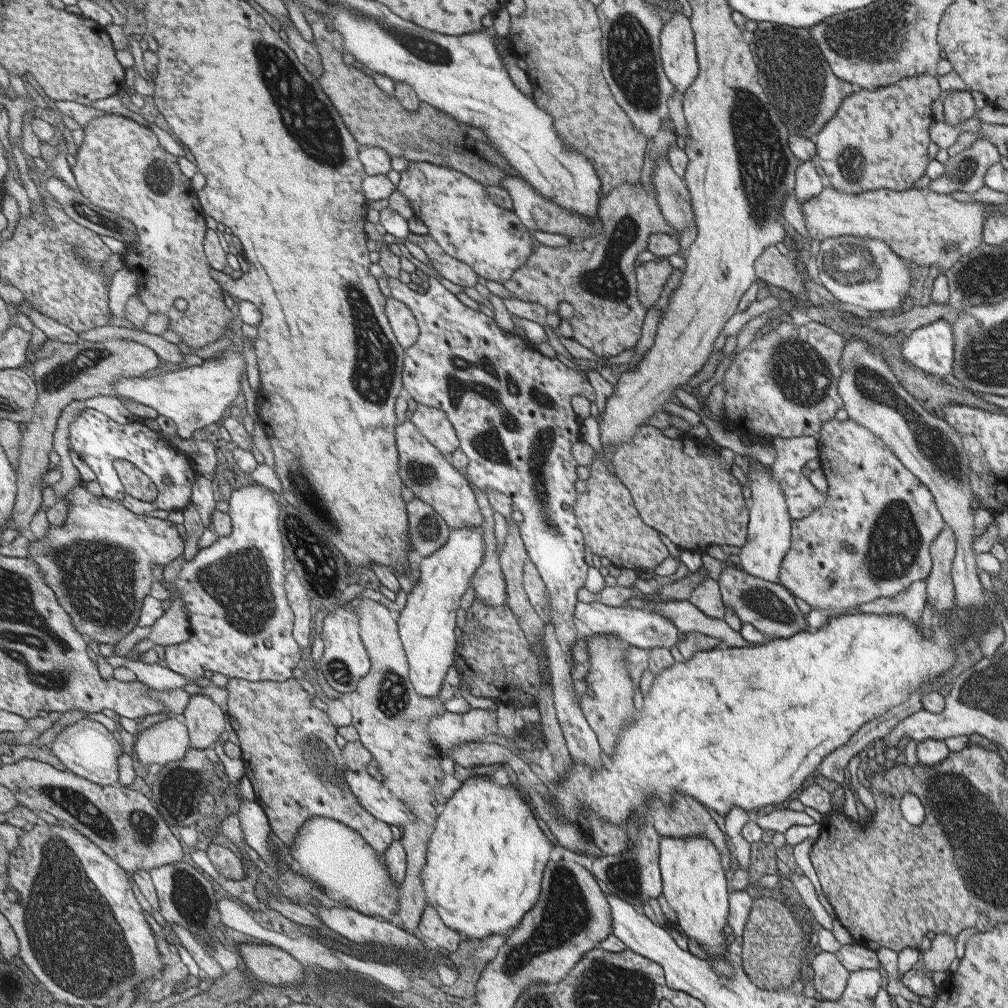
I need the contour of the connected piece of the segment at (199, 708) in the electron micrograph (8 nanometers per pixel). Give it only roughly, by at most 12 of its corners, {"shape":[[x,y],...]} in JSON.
{"shape":[[192,696],[181,718],[191,747],[211,748],[230,722],[219,704]]}

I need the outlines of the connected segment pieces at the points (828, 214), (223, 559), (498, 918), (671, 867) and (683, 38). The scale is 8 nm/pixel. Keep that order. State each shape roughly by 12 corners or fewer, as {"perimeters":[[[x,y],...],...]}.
{"perimeters":[[[926,187],[801,204],[809,239],[885,241],[940,271],[978,246],[983,202]],[[234,487],[233,531],[167,585],[191,679],[283,682],[303,654],[287,599],[281,504]],[[510,783],[443,804],[426,901],[467,939],[505,936],[552,849]],[[661,837],[663,898],[717,976],[727,882],[702,837]],[[670,11],[659,35],[667,81],[681,94],[698,71],[689,18]]]}

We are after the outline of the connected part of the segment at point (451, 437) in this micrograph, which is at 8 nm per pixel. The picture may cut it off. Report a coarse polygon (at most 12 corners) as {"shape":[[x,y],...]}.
{"shape":[[416,403],[409,421],[444,455],[459,448],[445,412]]}

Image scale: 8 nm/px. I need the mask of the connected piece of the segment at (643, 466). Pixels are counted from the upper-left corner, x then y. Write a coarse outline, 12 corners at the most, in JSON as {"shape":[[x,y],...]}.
{"shape":[[641,425],[611,466],[679,549],[747,542],[715,452]]}

